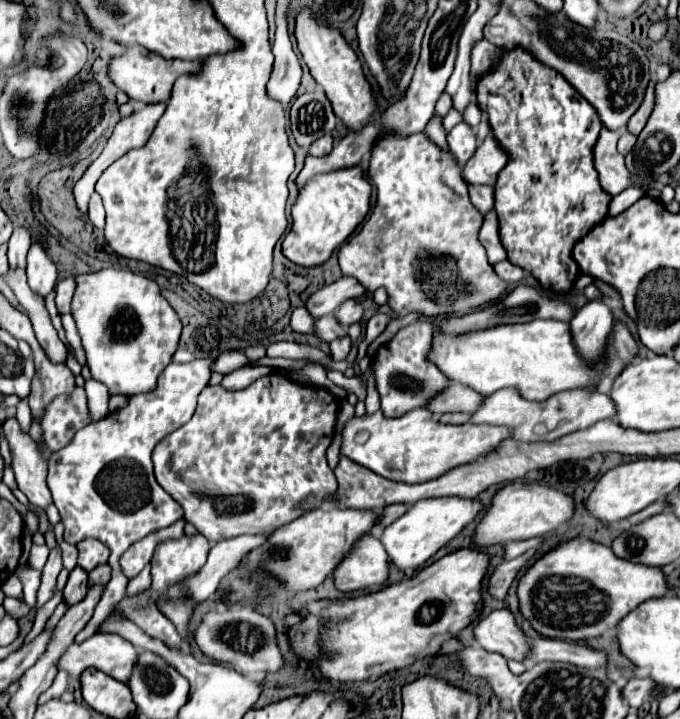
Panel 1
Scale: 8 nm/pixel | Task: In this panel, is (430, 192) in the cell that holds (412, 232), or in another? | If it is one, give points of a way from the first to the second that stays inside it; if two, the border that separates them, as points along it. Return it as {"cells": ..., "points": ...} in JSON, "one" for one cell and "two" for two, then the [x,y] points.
{"cells":"one","points":[[422,212]]}

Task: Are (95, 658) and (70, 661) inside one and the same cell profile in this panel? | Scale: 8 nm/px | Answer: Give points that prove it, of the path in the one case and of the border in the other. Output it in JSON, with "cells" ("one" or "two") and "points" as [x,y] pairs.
{"cells":"one","points":[[83,655]]}

